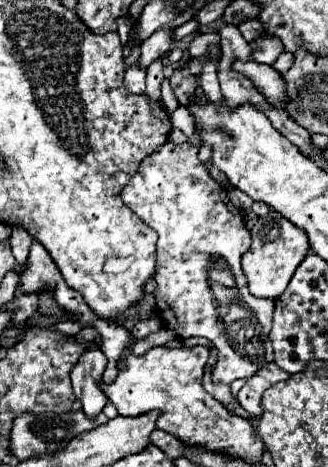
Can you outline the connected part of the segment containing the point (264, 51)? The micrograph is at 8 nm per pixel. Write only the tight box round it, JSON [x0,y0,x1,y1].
[251,35,283,63]

